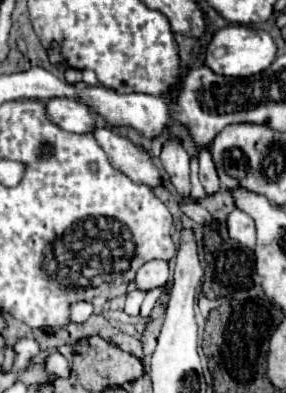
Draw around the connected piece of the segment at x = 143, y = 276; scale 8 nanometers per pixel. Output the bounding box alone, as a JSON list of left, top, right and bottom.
[136,260,168,292]

